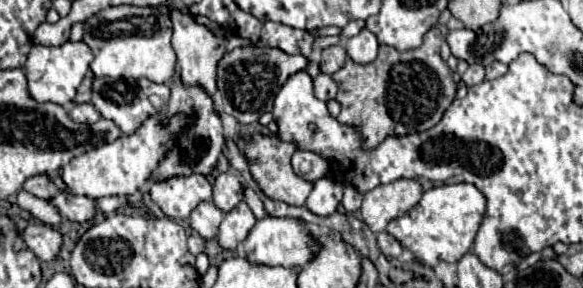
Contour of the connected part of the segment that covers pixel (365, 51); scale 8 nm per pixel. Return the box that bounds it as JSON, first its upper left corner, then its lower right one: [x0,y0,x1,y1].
[345,28,377,64]

